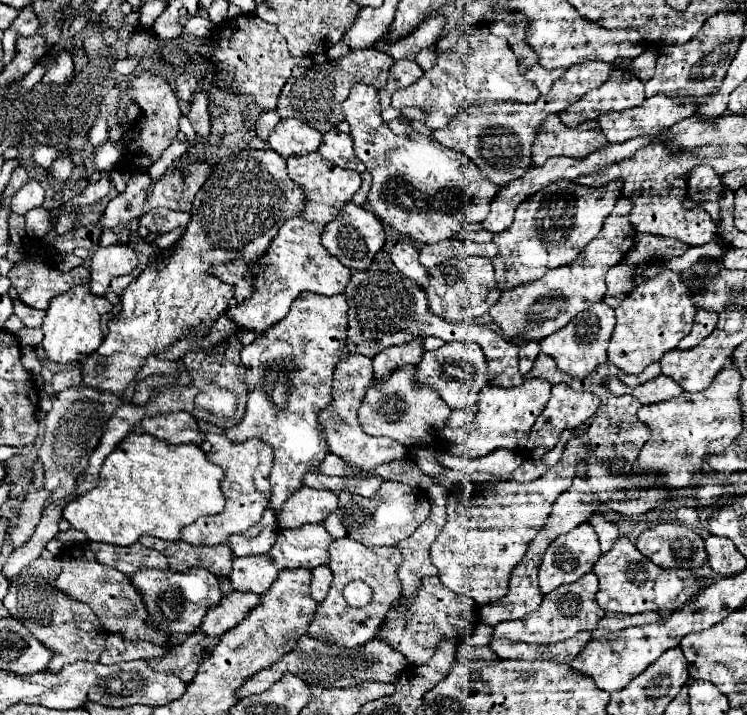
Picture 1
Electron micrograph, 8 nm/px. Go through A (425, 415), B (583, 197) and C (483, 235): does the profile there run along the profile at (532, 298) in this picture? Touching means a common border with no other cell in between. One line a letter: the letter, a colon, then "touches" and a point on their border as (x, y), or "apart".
A: apart
B: touches (572, 261)
C: apart

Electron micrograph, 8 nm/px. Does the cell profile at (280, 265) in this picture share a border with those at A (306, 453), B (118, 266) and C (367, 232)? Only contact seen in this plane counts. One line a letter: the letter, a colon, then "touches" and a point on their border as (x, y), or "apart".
A: touches (297, 298)
B: apart
C: touches (326, 249)

